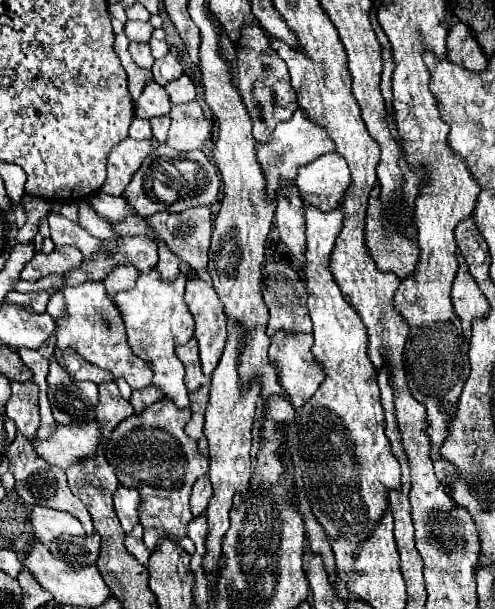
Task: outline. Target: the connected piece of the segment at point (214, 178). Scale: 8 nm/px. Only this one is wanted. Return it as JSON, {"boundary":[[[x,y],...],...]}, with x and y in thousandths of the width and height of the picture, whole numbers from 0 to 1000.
{"boundary":[[[321,238],[305,255],[293,258],[273,291],[248,314],[248,323],[277,353],[313,353],[321,346],[370,346],[394,337],[430,337],[442,323],[446,294],[434,271],[414,258],[410,248],[362,251],[337,238]]]}

